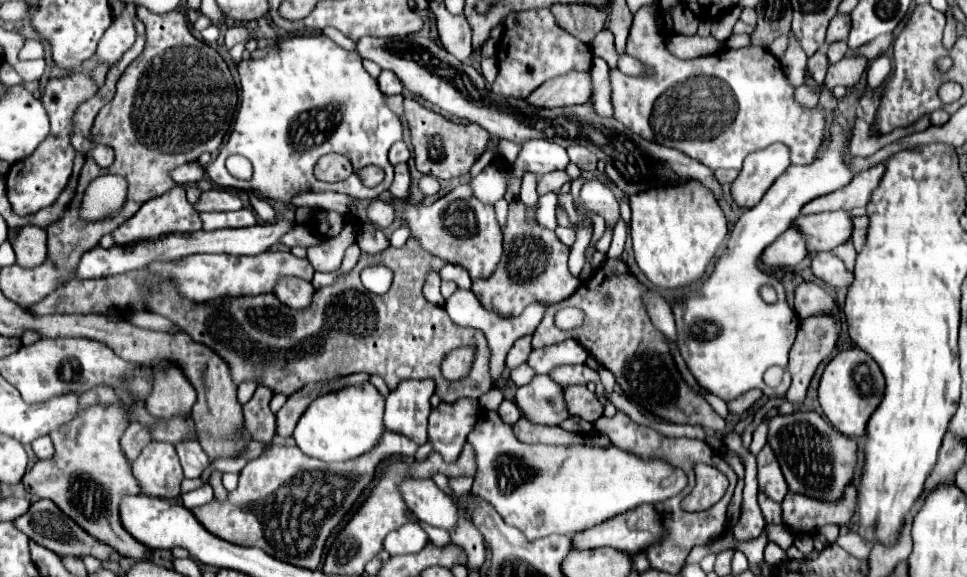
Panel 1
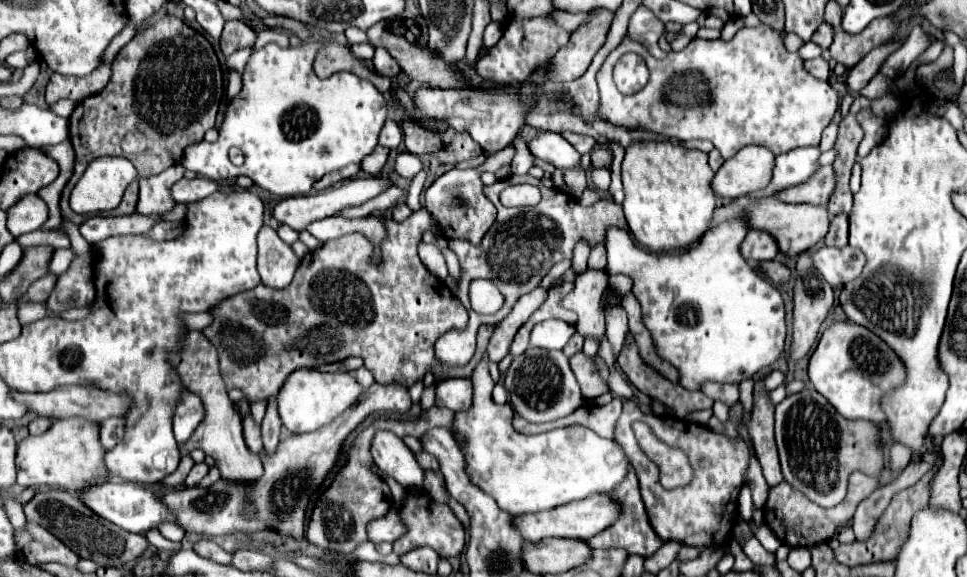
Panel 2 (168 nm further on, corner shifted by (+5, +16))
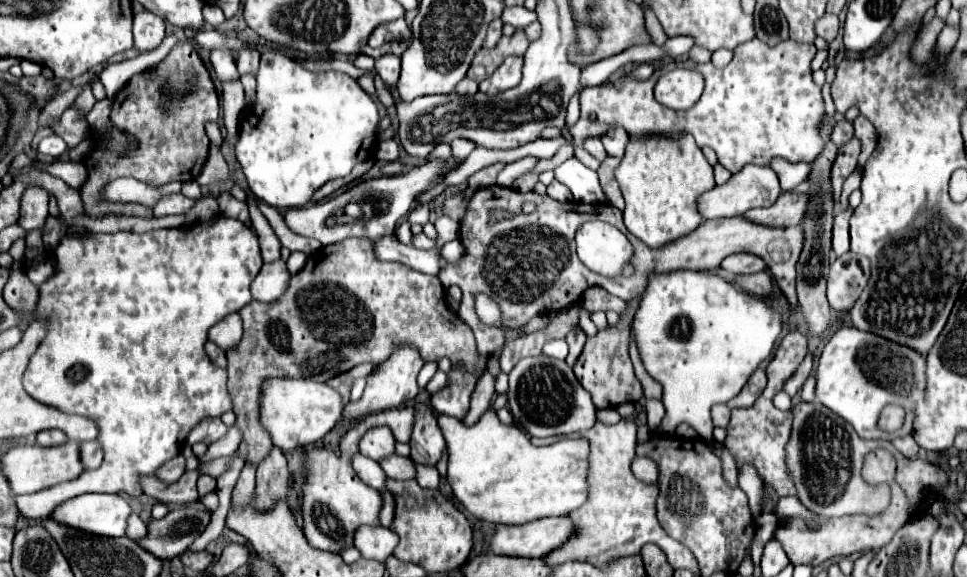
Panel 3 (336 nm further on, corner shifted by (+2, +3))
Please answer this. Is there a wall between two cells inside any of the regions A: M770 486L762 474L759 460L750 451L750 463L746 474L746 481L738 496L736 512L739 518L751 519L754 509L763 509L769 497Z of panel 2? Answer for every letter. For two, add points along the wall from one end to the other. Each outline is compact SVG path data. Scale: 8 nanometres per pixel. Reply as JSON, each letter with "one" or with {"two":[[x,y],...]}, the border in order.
{"A":{"two":[[746,481],[750,489],[754,508]]}}

